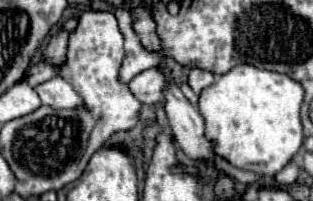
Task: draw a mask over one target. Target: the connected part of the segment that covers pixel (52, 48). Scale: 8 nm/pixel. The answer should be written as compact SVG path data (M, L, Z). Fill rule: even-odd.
M71 19L65 23L65 27L55 35L51 37L47 49L45 49L45 55L43 59L55 67L59 67L63 61L65 61L65 47L67 47L67 35L69 31L73 31L77 27L77 19Z

